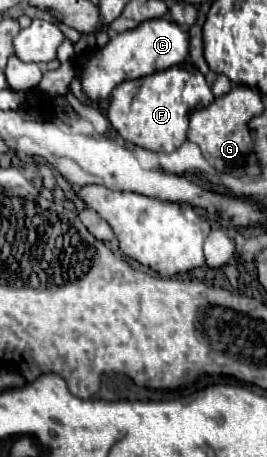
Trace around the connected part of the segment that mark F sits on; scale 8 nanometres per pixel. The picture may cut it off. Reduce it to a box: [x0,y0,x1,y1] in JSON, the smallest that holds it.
[108,66,214,152]

